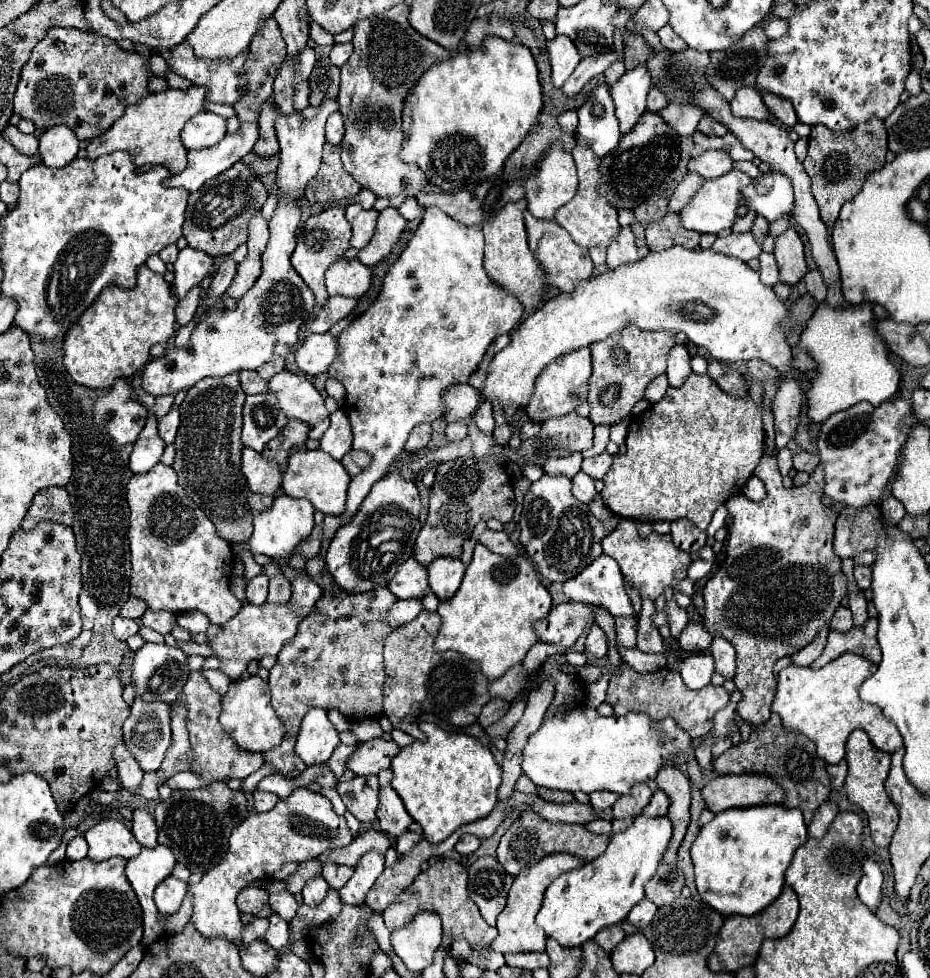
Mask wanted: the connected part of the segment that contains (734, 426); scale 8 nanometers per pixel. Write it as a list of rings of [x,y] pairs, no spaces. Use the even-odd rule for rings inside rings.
[[[752,359],[748,361],[746,387],[748,393],[742,397],[734,397],[722,391],[708,375],[692,373],[680,389],[668,387],[662,401],[650,405],[650,409],[632,417],[626,435],[626,453],[612,457],[612,469],[604,475],[604,487],[600,497],[604,505],[628,519],[648,519],[646,523],[654,523],[656,519],[674,521],[680,517],[690,519],[698,529],[706,529],[716,507],[726,499],[742,493],[746,481],[752,477],[756,465],[764,455],[764,427],[762,427],[762,409],[756,399],[750,395],[752,383],[778,383],[780,373],[764,361]]]

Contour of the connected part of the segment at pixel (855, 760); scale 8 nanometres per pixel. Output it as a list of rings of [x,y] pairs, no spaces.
[[[856,729],[848,743],[846,743],[846,761],[848,761],[848,777],[844,783],[846,795],[852,803],[856,803],[858,807],[862,807],[862,811],[868,815],[868,827],[872,833],[872,841],[878,847],[888,847],[892,841],[892,835],[898,827],[898,811],[892,803],[892,799],[888,797],[888,793],[884,791],[884,781],[890,769],[890,755],[876,749],[868,735],[862,729]]]

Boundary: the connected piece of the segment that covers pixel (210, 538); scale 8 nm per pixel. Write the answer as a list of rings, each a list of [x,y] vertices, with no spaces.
[[[158,463],[150,473],[132,475],[126,499],[130,505],[130,595],[144,599],[154,611],[202,611],[216,625],[232,619],[242,603],[230,591],[234,561],[230,543],[216,535],[214,523],[200,511],[192,497],[180,489],[176,471]]]

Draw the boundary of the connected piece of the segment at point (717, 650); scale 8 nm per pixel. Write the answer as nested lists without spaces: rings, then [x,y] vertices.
[[[714,637],[712,645],[710,645],[710,653],[714,655],[716,671],[722,673],[726,679],[734,677],[734,673],[736,673],[736,653],[734,653],[734,647],[730,645],[730,641],[726,641],[724,637]]]

